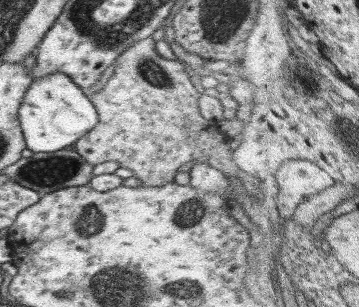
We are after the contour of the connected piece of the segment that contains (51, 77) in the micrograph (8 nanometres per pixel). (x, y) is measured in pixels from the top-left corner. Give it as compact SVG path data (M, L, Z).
M60 72L47 73L30 82L19 103L17 116L25 148L33 153L52 153L72 145L86 135L98 119L88 93Z

